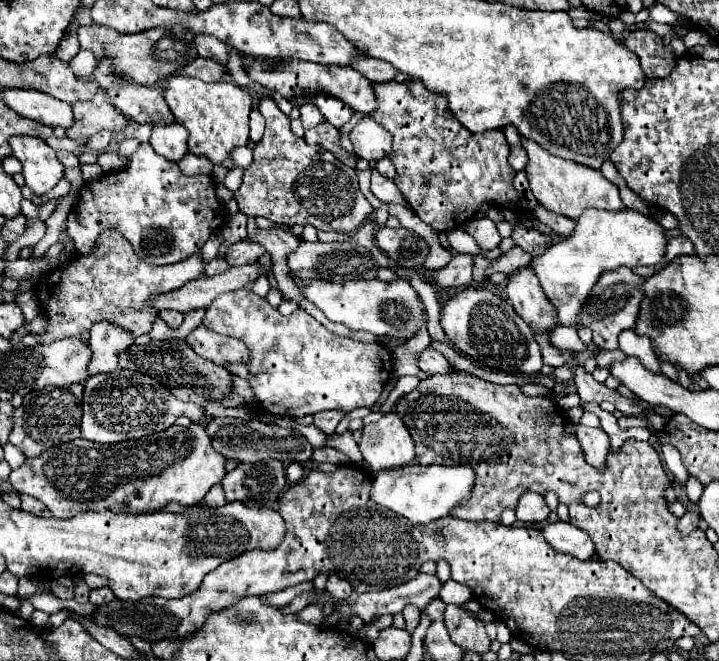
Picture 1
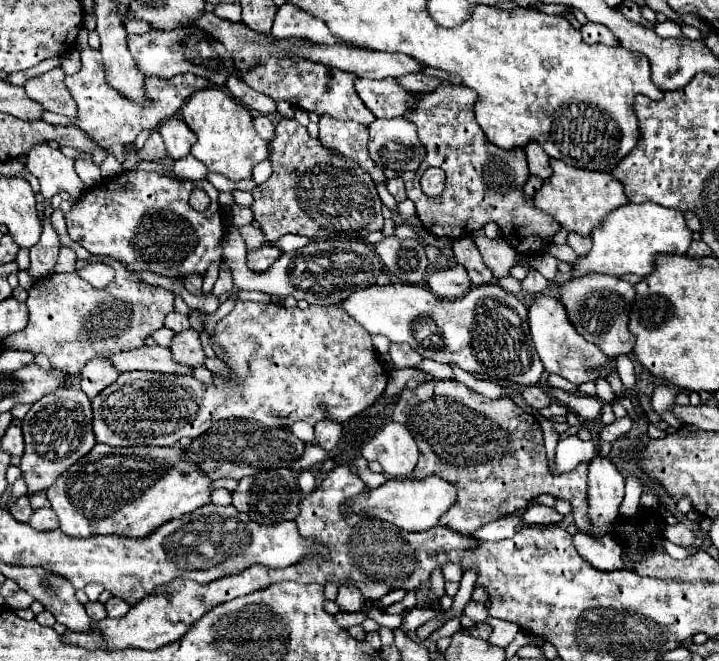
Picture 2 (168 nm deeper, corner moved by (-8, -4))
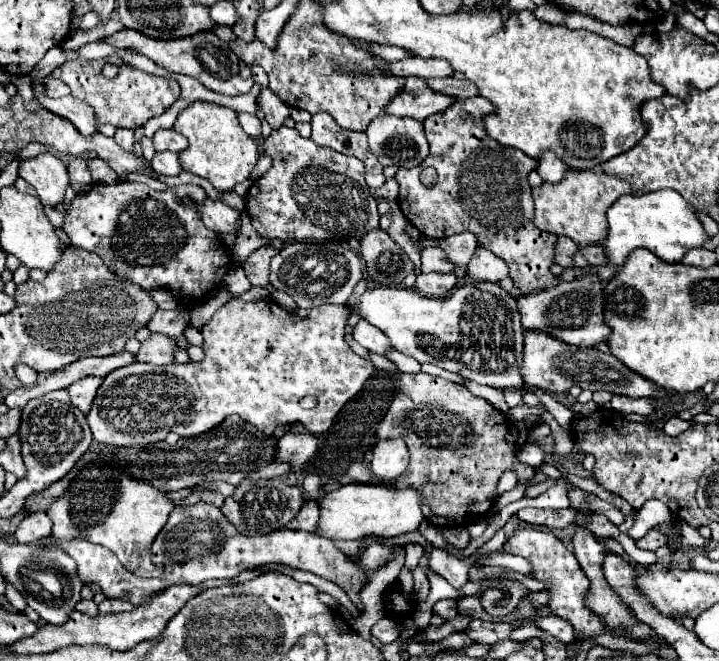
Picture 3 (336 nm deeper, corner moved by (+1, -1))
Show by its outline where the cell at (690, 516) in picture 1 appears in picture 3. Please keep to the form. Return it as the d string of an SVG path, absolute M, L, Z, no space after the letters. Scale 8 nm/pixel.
M656 527L654 529L650 529L642 539L638 539L636 541L636 545L640 547L640 549L648 549L648 551L656 551L658 547L668 547L668 537L662 533L662 531L658 531Z

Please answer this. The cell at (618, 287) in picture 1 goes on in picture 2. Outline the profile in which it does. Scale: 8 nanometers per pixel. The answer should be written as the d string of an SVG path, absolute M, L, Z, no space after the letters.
M587 274L573 278L561 286L559 294L563 308L567 310L569 322L575 324L575 330L579 330L579 334L583 334L587 342L599 346L601 352L607 354L609 358L615 358L619 354L631 354L635 336L631 336L629 332L627 320L633 298L635 298L633 284L607 274Z

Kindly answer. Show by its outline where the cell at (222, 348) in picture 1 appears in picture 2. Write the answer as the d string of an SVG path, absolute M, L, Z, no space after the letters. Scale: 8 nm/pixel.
M185 330L173 336L171 346L169 346L175 362L183 366L201 366L205 360L203 346L199 342L199 332L195 330Z

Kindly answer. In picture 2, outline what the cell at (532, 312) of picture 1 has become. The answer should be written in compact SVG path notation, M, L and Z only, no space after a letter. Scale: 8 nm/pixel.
M535 296L535 300L529 306L529 328L545 372L559 374L575 386L581 386L585 382L597 382L599 378L605 380L613 372L613 360L601 354L601 350L595 344L587 342L581 334L577 334L557 298Z

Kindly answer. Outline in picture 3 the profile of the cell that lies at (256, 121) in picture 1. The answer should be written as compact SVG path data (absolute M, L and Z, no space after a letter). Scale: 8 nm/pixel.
M238 113L238 119L240 119L240 125L242 129L252 137L252 139L258 139L262 135L262 127L260 127L260 119L256 115L248 115L248 113Z

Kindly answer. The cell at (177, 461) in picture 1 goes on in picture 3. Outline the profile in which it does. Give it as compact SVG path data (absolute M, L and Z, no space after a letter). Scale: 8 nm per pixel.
M90 461L70 481L62 497L56 497L46 515L54 521L52 535L58 539L88 539L114 551L120 563L138 577L158 577L162 571L150 561L150 545L166 525L174 501L166 491L156 489L150 481L136 479L122 467Z

